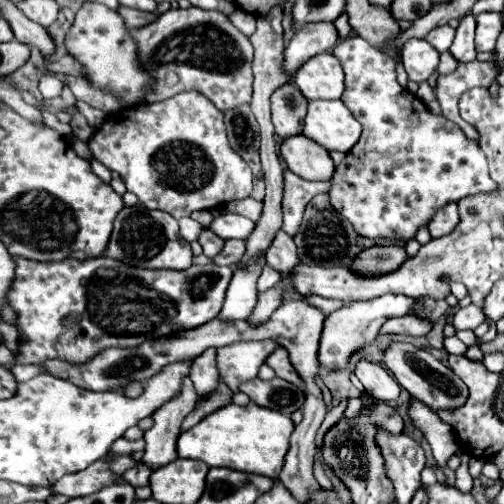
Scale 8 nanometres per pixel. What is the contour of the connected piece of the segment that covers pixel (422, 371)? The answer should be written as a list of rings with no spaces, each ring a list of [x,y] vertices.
[[[392,343],[390,349],[386,351],[384,357],[386,367],[396,375],[398,383],[410,393],[410,397],[422,401],[424,405],[428,405],[434,413],[438,411],[452,411],[464,405],[466,397],[468,397],[468,389],[466,385],[460,381],[460,377],[456,377],[452,373],[452,369],[444,367],[436,357],[432,357],[428,351],[418,349],[410,343]]]

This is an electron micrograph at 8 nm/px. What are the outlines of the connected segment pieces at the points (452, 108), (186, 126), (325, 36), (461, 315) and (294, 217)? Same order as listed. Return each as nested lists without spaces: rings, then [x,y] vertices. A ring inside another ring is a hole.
[[[470,61],[460,63],[454,73],[440,75],[434,87],[436,99],[442,107],[442,115],[454,121],[468,139],[476,139],[476,129],[472,129],[460,115],[458,115],[458,99],[464,91],[472,87],[490,87],[492,81],[498,77],[500,69],[494,61]]]
[[[184,91],[160,103],[142,103],[112,113],[96,129],[90,149],[94,159],[104,163],[110,171],[118,171],[126,189],[134,193],[148,209],[160,209],[170,213],[174,219],[188,217],[192,211],[210,211],[230,203],[234,199],[244,199],[252,191],[252,171],[246,161],[230,147],[222,113],[196,91]]]
[[[324,21],[306,23],[296,31],[290,45],[286,47],[284,67],[294,73],[310,57],[330,51],[336,45],[336,41],[338,41],[338,31],[334,23],[324,23]]]
[[[468,305],[464,309],[458,309],[452,317],[454,329],[476,329],[478,323],[482,323],[482,321],[486,321],[486,315],[476,305]]]
[[[286,171],[284,173],[284,199],[282,199],[282,213],[284,213],[282,231],[294,237],[300,231],[306,203],[316,193],[330,191],[330,187],[332,187],[332,181],[306,181],[294,175],[292,171]]]

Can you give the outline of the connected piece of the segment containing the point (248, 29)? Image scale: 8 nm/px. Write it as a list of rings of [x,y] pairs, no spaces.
[[[238,11],[234,15],[230,15],[232,23],[244,33],[244,35],[252,35],[256,31],[256,17],[252,17],[250,13],[244,13],[244,11]]]

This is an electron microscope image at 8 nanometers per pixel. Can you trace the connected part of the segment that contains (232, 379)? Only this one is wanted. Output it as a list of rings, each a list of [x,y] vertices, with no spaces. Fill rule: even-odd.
[[[274,339],[262,341],[236,341],[226,347],[216,349],[216,369],[220,379],[228,385],[232,393],[238,393],[238,387],[246,381],[252,381],[258,373],[258,367],[282,347]]]

